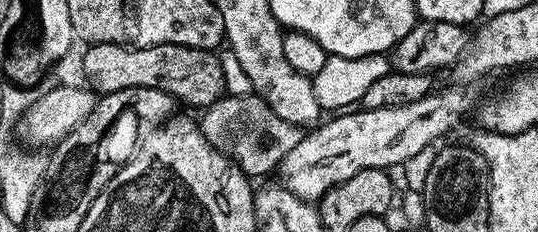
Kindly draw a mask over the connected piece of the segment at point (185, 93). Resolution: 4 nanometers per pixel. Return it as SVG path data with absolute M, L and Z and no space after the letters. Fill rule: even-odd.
M155 44L139 49L129 47L127 57L135 57L135 69L139 69L135 81L127 81L127 89L139 86L157 89L198 109L209 108L224 96L224 71L218 54L212 50L183 47L181 44Z

